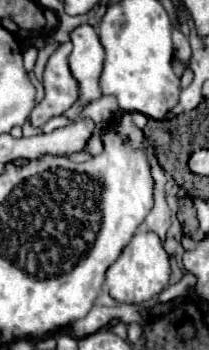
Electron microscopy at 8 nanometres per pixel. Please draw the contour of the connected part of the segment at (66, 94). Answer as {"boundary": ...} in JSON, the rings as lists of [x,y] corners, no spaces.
{"boundary":[[[63,42],[49,58],[43,74],[45,98],[35,106],[29,116],[29,122],[35,128],[41,128],[49,118],[61,116],[75,100],[77,100],[77,82],[69,72],[69,58],[71,42]]]}

